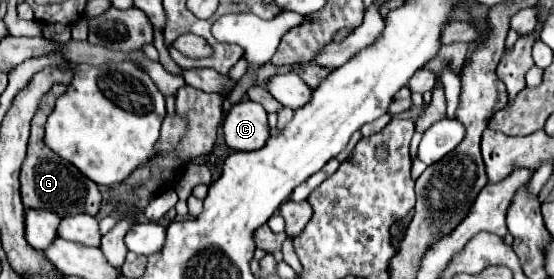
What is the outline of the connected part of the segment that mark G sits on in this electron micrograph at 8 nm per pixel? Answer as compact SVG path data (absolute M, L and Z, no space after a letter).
M55 84L49 94L43 96L41 100L41 108L37 110L37 114L33 116L33 124L31 124L31 138L29 138L29 150L27 150L27 160L21 168L21 198L23 198L23 206L25 208L37 208L37 210L51 210L55 214L63 216L75 216L79 212L85 212L89 216L95 216L101 208L101 192L97 188L95 182L91 182L87 176L83 176L73 164L65 162L63 158L59 158L53 150L49 150L43 144L43 134L45 134L45 120L51 114L53 106L55 106L55 98L61 96L65 92L63 84Z

